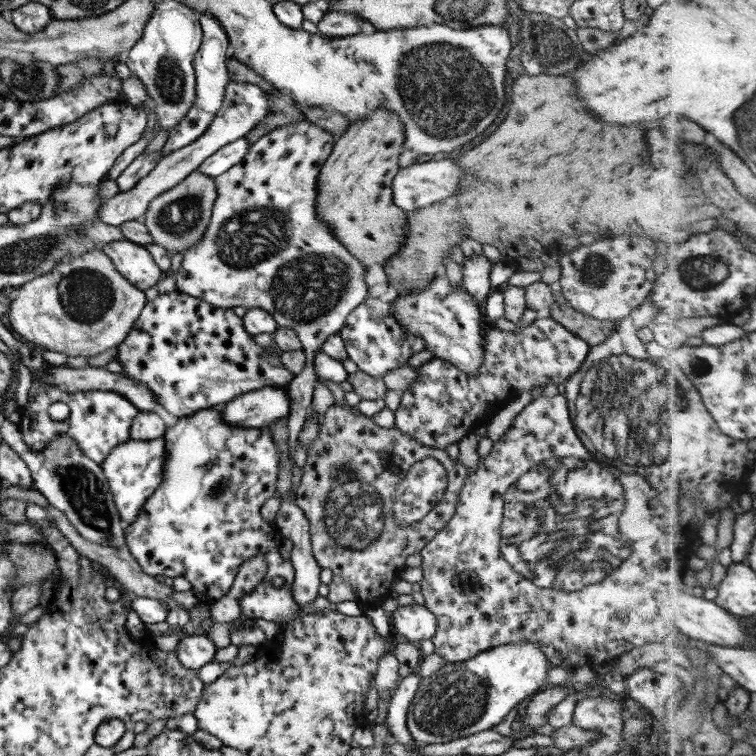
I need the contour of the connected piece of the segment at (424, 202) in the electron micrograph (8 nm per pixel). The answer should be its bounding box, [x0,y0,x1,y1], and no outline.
[393,159,465,210]

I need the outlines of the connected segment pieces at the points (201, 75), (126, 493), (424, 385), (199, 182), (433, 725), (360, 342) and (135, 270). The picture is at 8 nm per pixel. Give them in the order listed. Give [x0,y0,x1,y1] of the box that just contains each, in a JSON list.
[[159,14,231,157],[99,439,165,525],[394,314,591,449],[142,170,217,256],[407,642,553,745],[339,298,414,378],[101,239,164,290]]

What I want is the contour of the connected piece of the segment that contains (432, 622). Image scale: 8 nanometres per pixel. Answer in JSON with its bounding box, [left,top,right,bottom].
[392,605,436,640]

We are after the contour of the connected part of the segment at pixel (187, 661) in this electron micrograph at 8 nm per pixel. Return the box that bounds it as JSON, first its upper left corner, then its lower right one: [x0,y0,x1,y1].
[176,635,217,670]

